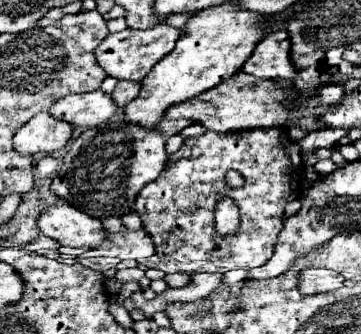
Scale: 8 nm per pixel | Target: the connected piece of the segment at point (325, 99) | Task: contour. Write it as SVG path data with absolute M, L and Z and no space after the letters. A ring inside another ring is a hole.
M342 83L327 84L322 86L318 93L324 109L328 110L341 102L341 98L344 95L344 86Z

